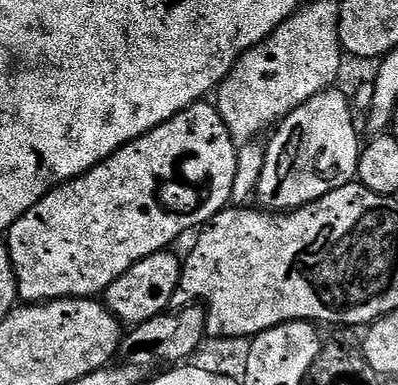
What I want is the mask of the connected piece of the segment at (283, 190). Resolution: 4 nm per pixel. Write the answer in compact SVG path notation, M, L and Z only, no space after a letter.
M337 89L311 96L311 100L281 119L272 131L273 139L265 146L263 176L259 176L255 195L264 209L270 212L297 210L356 179L363 142L357 139L349 98Z

